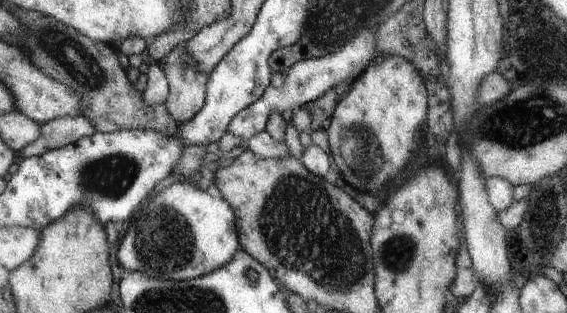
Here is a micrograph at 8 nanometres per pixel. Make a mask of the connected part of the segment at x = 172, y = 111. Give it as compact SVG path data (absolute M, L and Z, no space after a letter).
M184 43L172 48L159 64L164 64L163 72L169 83L169 96L164 106L176 123L186 124L197 117L205 105L209 75L198 70L198 64L192 60Z

